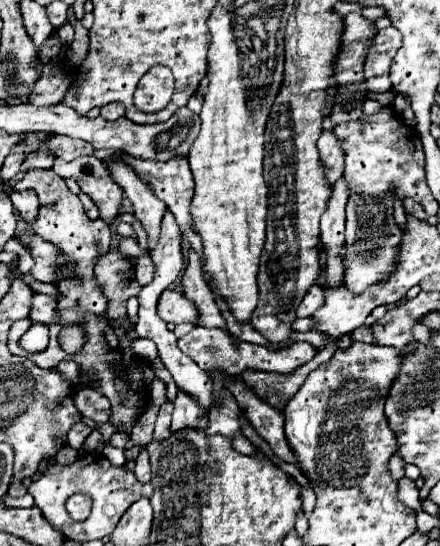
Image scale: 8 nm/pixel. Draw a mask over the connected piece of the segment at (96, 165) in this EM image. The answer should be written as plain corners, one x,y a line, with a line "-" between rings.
94,155
78,157
74,161
62,161
56,159
54,173
60,177
72,177
78,181
80,189
96,203
100,209
100,219
106,223
112,223
122,207
122,189
110,179
108,169
102,165
102,161

